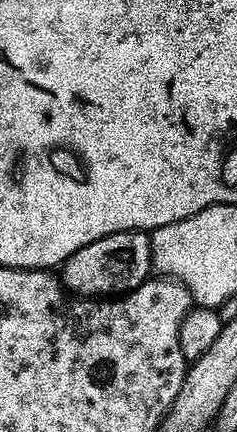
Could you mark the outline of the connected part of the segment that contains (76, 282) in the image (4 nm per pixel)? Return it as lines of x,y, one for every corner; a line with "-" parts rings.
121,231
76,249
60,265
60,282
74,297
117,297
135,291
152,275
150,236
145,231

